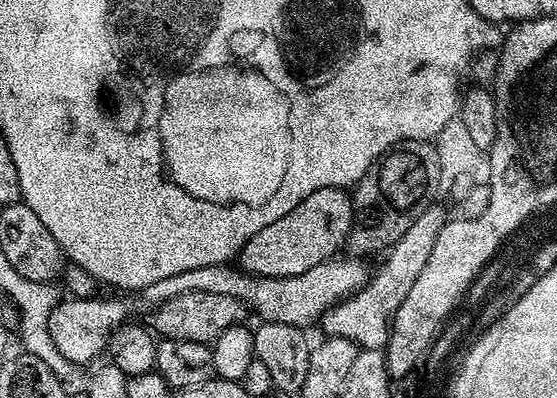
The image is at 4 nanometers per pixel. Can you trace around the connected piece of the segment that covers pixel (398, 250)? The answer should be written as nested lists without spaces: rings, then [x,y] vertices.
[[[434,204],[403,232],[403,236],[394,246],[390,246],[384,255],[385,263],[378,270],[372,271],[371,277],[357,293],[345,298],[338,306],[333,306],[326,312],[325,317],[319,323],[322,335],[331,338],[347,338],[357,343],[361,350],[384,351],[389,343],[389,337],[393,331],[395,312],[399,312],[399,304],[411,292],[415,285],[415,279],[419,272],[427,265],[428,258],[435,248],[435,240],[439,240],[439,232],[443,232],[447,215],[441,204]]]

